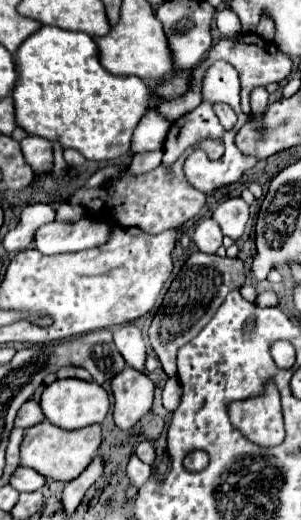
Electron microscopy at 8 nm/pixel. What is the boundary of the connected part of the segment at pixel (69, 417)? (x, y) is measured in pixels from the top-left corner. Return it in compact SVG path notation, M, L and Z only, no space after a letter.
M67 378L67 380L55 380L49 386L45 386L45 390L41 392L41 410L45 414L45 418L65 430L79 430L91 424L101 424L111 408L111 400L109 394L103 386L99 386L97 382L85 382L85 380L77 380L77 378Z

